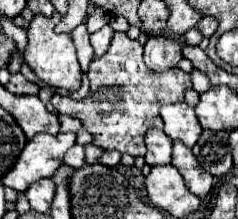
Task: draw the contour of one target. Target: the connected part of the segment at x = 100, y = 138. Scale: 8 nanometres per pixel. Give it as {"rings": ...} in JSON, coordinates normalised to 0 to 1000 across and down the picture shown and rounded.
{"rings":[[[483,151],[458,233],[391,269],[366,333],[382,370],[382,416],[357,452],[307,461],[298,443],[265,443],[231,425],[214,443],[223,489],[248,516],[340,543],[349,580],[391,607],[391,653],[424,680],[483,680],[500,699],[542,699],[559,717],[609,708],[609,598],[618,589],[685,589],[668,489],[693,470],[769,461],[769,425],[803,406],[803,342],[761,324],[752,306],[702,324],[643,324],[601,279],[601,205],[534,169],[534,151]]]}

